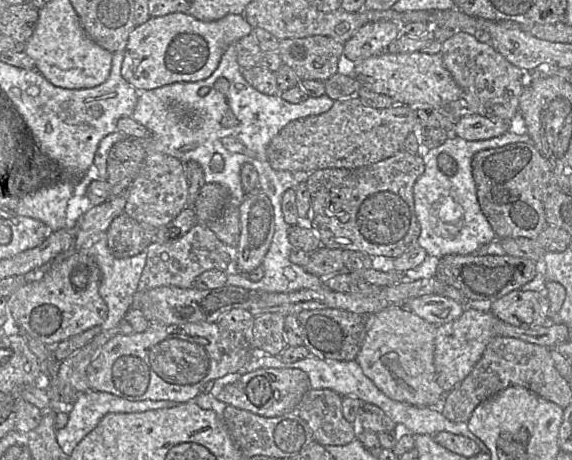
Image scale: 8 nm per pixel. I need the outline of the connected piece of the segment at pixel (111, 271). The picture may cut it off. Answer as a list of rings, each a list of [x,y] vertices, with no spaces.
[[[106,232],[99,234],[92,242],[79,251],[92,257],[101,270],[101,282],[99,294],[108,307],[106,320],[101,324],[103,331],[116,327],[125,313],[131,308],[134,302],[134,295],[138,289],[139,280],[146,264],[147,253],[143,250],[141,253],[127,258],[115,257],[107,243]]]

